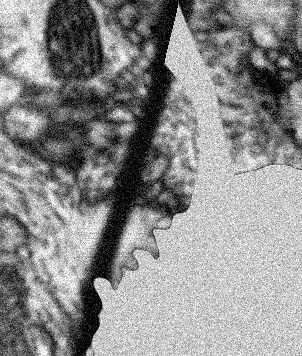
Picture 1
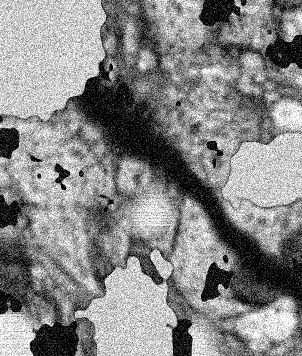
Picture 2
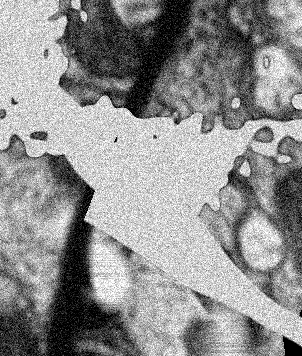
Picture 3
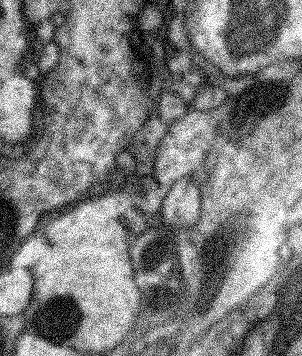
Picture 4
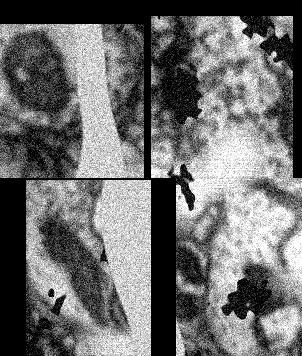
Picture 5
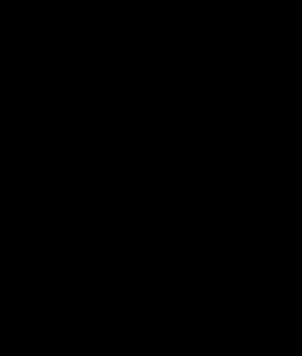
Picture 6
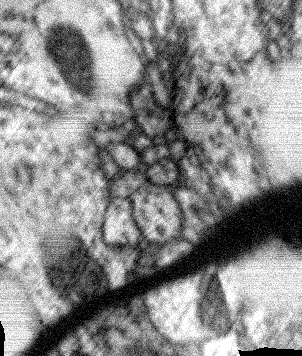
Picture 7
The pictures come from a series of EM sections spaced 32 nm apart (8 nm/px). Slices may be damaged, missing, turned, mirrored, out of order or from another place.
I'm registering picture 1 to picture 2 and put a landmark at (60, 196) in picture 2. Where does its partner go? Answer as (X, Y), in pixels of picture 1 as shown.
(55, 232)

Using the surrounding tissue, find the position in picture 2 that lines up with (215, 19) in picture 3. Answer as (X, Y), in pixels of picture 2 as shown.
(226, 94)

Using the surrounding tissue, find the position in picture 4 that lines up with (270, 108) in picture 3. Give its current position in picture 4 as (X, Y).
(13, 139)

